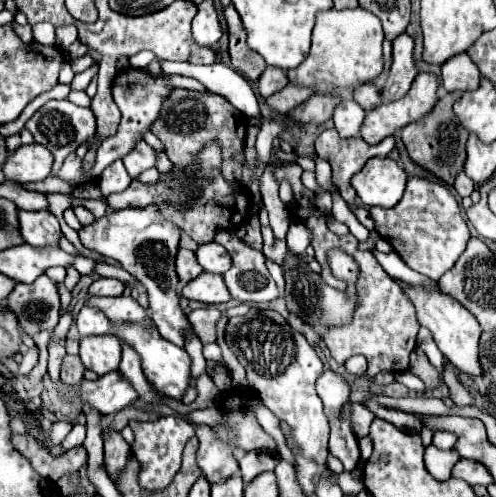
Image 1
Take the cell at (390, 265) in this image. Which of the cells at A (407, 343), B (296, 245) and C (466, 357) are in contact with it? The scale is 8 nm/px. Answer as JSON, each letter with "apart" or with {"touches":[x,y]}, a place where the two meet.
{"A":{"touches":[381,266]},"B":"apart","C":{"touches":[423,286]}}

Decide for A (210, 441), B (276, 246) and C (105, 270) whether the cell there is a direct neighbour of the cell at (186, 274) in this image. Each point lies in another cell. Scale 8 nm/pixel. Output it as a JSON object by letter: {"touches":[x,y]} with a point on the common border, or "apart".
{"A":"apart","B":"apart","C":"apart"}

